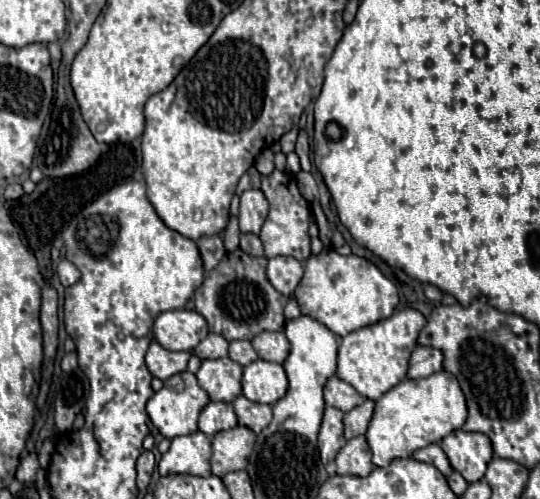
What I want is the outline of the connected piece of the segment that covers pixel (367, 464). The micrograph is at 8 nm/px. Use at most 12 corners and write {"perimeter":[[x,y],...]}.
{"perimeter":[[366,437],[336,455],[338,475],[366,477],[374,469]]}

